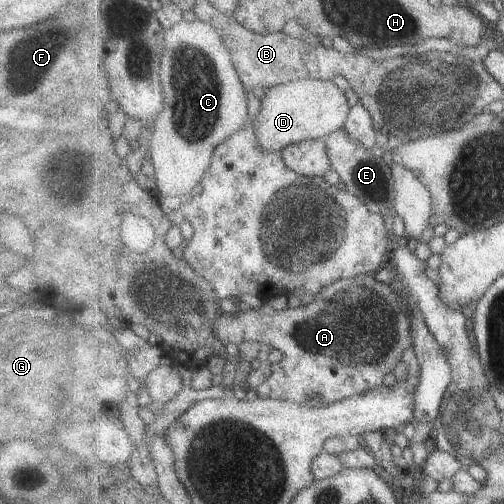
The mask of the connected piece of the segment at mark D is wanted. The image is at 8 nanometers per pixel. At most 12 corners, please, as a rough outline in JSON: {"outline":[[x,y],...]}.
{"outline":[[333,81],[269,88],[248,121],[263,152],[343,129],[347,96]]}

